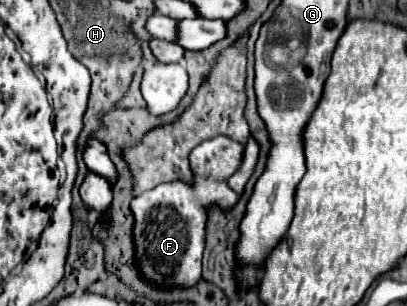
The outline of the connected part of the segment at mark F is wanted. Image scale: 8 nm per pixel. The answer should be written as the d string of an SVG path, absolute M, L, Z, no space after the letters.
M229 137L203 141L191 151L189 159L195 173L193 187L183 181L163 183L131 201L131 211L135 215L135 263L147 279L161 283L163 287L191 287L199 281L207 207L217 203L219 207L229 209L239 201L239 195L227 185L227 179L237 171L243 159L243 147L237 141Z

